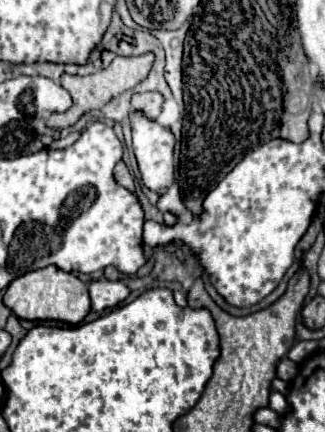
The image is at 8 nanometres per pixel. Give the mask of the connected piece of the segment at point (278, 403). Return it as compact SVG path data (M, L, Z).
M272 391L269 398L269 408L276 411L279 415L285 415L290 411L286 396L277 391Z

